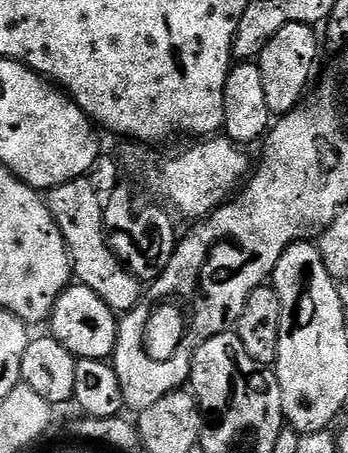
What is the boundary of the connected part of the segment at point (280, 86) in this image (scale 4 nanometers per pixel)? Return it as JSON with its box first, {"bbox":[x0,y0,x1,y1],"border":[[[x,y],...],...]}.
{"bbox":[259,23,317,117],"border":[[[307,23],[283,25],[259,56],[259,66],[263,77],[263,94],[267,96],[267,109],[270,116],[280,117],[296,111],[310,90],[309,78],[313,75],[313,66],[317,63],[317,35]]]}

